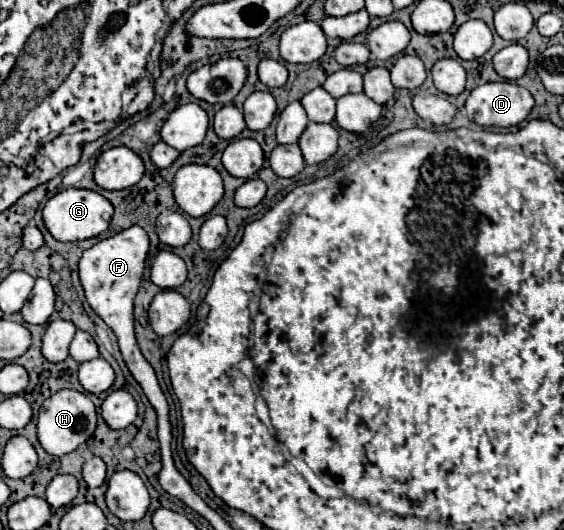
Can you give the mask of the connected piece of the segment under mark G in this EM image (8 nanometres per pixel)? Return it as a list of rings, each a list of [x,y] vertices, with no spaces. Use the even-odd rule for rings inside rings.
[[[77,188],[57,192],[53,198],[49,198],[49,202],[43,208],[43,222],[47,230],[53,234],[53,238],[59,242],[87,240],[99,236],[109,228],[111,216],[113,216],[113,206],[107,198],[103,198],[93,190],[77,190]]]

